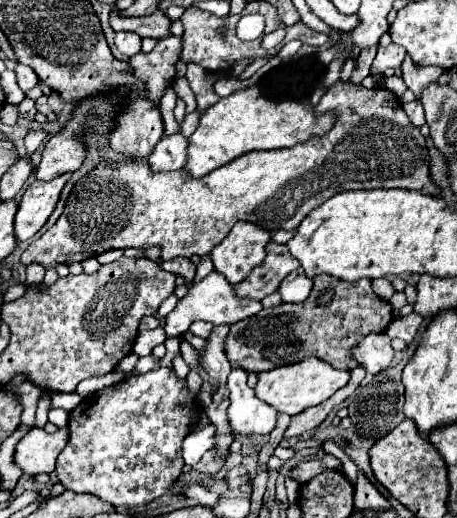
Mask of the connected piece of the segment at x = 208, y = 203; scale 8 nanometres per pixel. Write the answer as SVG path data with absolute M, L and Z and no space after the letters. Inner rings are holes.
M350 81L334 83L314 107L316 115L324 115L328 111L336 113L334 127L320 135L312 137L312 141L298 143L290 149L278 151L252 151L240 155L236 161L222 165L220 169L208 173L200 181L188 181L184 171L176 173L152 173L148 169L148 161L138 163L118 163L118 165L98 165L92 173L84 175L76 187L72 189L66 209L60 219L30 247L22 253L22 263L40 263L46 269L56 267L60 263L78 263L90 257L98 257L100 253L112 249L126 247L150 247L160 245L160 257L164 261L174 259L178 255L190 257L194 253L204 255L210 253L234 227L236 221L250 221L268 231L278 229L296 229L300 221L326 199L340 191L354 189L414 189L424 195L436 195L438 187L428 177L428 151L426 141L420 135L420 129L408 119L402 109L400 99L384 87L366 89L362 85L354 85Z

